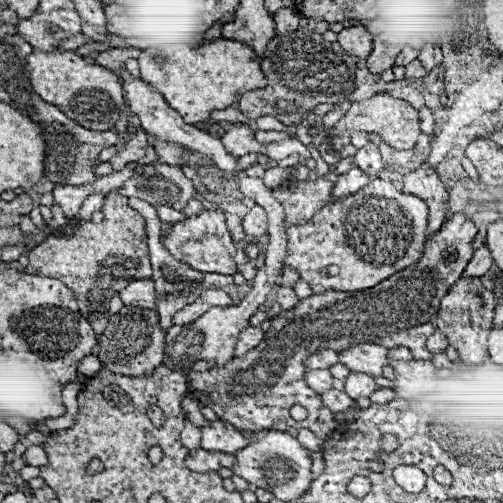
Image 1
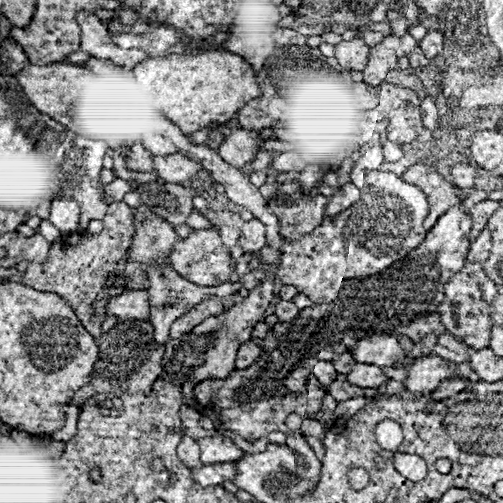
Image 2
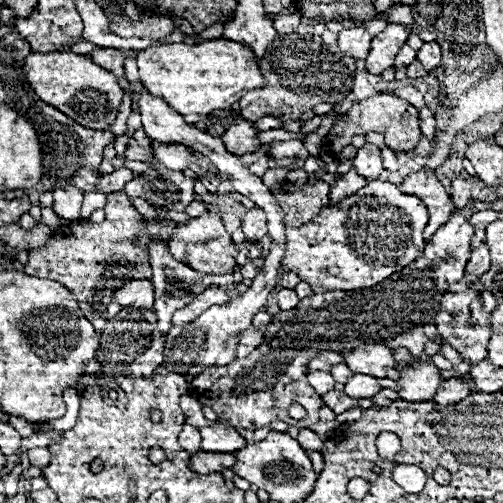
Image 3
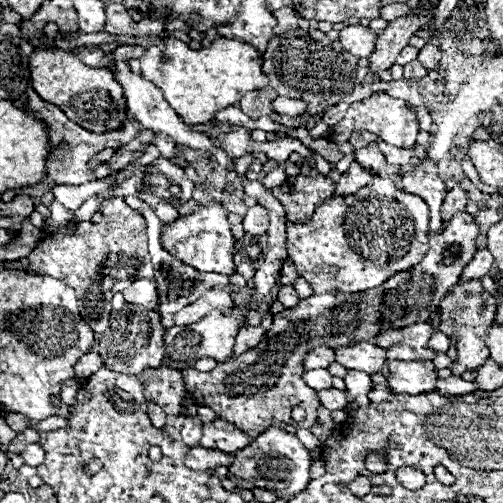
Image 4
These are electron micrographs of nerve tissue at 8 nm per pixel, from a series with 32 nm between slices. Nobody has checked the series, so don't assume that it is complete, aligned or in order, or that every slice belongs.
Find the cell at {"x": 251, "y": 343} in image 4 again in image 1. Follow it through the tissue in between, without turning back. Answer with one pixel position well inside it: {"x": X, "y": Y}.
{"x": 251, "y": 338}

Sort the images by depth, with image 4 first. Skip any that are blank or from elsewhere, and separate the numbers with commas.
4, 1, 3, 2

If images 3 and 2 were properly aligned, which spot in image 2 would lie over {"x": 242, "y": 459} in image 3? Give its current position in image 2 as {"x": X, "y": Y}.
{"x": 240, "y": 470}

